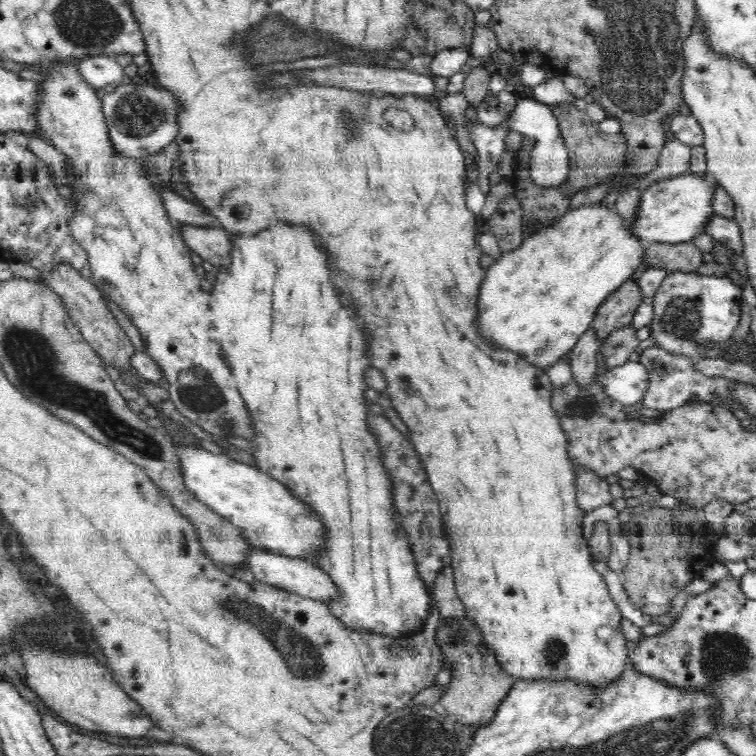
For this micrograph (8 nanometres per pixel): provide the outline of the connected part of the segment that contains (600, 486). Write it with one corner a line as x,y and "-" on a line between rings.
587,468
576,472
574,487
576,487
578,507
584,512
614,503
612,495
610,495
610,485
604,478
600,478

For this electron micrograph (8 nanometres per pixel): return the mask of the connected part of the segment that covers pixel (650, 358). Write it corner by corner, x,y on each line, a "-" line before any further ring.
653,346
644,349
642,355
636,358
650,376
650,384
642,400
642,404
646,408
653,408
662,413
684,406
692,398
696,398
697,403
712,402
718,405
720,405
720,398
722,398
734,410
742,410
742,407
738,406
738,403
729,396
727,388
731,385
732,380
726,377
708,377
702,372
697,372
696,362
686,359
685,356
669,355
668,351

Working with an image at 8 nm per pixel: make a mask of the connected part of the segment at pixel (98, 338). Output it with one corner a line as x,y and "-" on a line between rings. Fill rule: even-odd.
68,261
61,262
61,264
62,266
58,266
54,272
42,274
40,282
63,298
69,314
71,314
76,326
79,326
84,340
91,344
100,358
103,358
104,363
119,368
121,371
134,370
131,360
135,356
136,350
130,343
128,336
118,325
101,293
96,290
96,287
92,286
91,279
81,278
76,270
67,266

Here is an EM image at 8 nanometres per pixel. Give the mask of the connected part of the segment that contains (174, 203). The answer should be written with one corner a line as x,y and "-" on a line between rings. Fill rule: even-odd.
162,187
160,190
164,208
173,222
200,227
216,228
221,226
220,222
213,218
212,213
208,213
200,204
186,200
168,187

